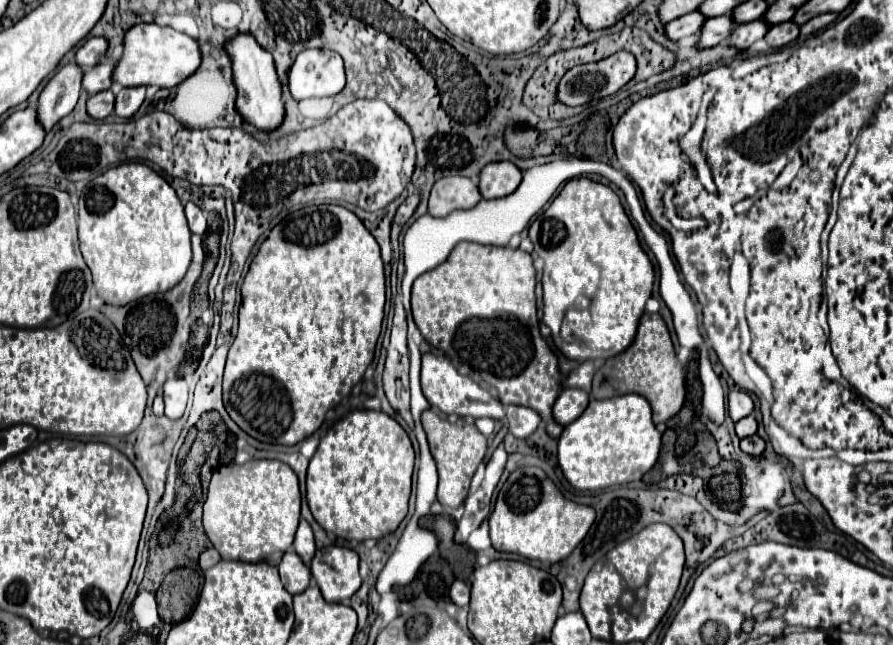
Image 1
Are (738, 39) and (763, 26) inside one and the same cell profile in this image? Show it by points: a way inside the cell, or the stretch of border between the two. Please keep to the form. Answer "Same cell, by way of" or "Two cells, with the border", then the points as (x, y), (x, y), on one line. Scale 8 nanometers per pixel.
Same cell, by way of (747, 27)

